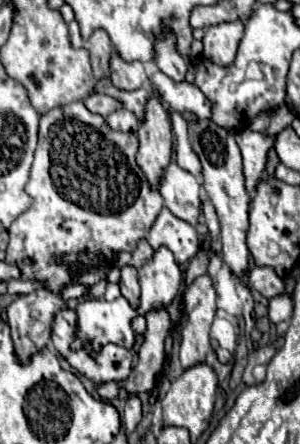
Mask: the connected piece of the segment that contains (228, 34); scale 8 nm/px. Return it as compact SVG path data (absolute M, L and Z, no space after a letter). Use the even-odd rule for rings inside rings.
M221 23L205 29L203 37L203 56L221 67L233 63L237 45L243 37L243 23Z

